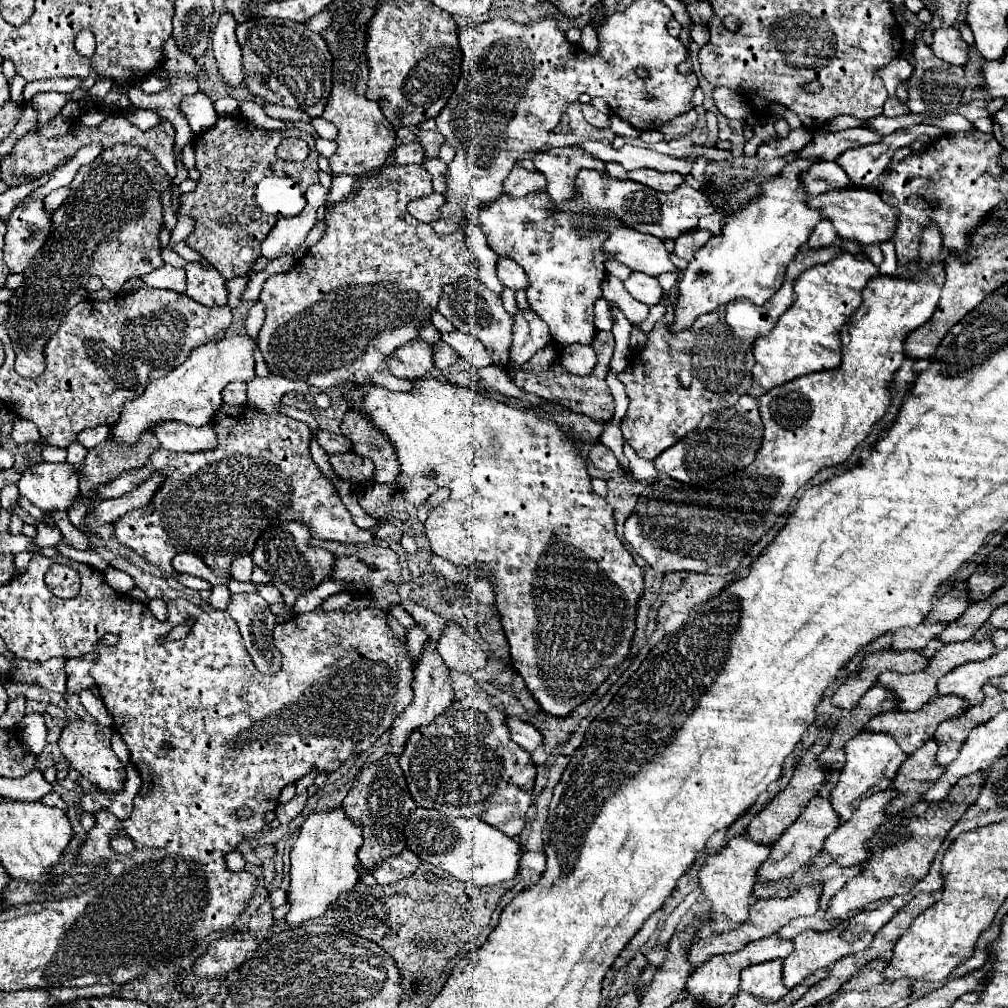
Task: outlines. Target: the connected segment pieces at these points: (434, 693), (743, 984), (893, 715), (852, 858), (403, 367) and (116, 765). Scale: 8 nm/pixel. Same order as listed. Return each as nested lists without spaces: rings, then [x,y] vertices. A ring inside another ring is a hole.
[[[426,642],[424,644],[424,652],[422,652],[422,660],[418,664],[418,668],[414,670],[414,682],[412,682],[412,690],[414,690],[414,698],[410,702],[408,708],[404,708],[404,712],[392,722],[390,728],[390,746],[386,756],[400,756],[408,736],[422,726],[428,726],[428,722],[432,722],[438,714],[442,714],[454,700],[454,690],[450,686],[450,670],[444,668],[444,662],[440,662],[440,656],[434,650],[434,644]]]
[[[770,960],[748,966],[740,978],[740,988],[760,996],[760,1002],[776,1002],[790,990],[782,982],[782,960]]]
[[[936,696],[936,698],[932,698],[932,702],[928,702],[926,706],[922,706],[922,708],[916,710],[916,712],[902,712],[902,710],[898,712],[898,710],[894,710],[894,712],[878,714],[876,718],[872,718],[872,722],[868,724],[866,732],[892,734],[892,738],[896,738],[898,746],[900,746],[904,752],[912,754],[912,752],[916,752],[926,740],[932,740],[932,738],[934,738],[934,732],[936,732],[936,728],[938,728],[940,722],[950,720],[950,718],[956,718],[958,714],[964,714],[970,706],[972,706],[972,704],[970,704],[968,700],[964,700],[964,698],[960,698],[960,696]]]
[[[880,792],[868,798],[868,802],[860,802],[860,810],[856,810],[852,820],[842,822],[836,828],[836,832],[826,840],[824,850],[842,866],[864,862],[868,858],[868,840],[876,828],[888,820],[886,808],[896,796],[898,794],[894,792]]]
[[[422,340],[400,346],[400,350],[388,358],[388,368],[394,376],[404,380],[424,378],[432,370],[432,346]]]
[[[72,722],[62,730],[62,736],[58,740],[58,746],[66,760],[86,778],[90,780],[98,790],[106,794],[116,794],[124,790],[124,780],[126,780],[126,768],[124,764],[116,758],[116,754],[111,748],[112,730],[108,726],[93,724],[88,722]]]

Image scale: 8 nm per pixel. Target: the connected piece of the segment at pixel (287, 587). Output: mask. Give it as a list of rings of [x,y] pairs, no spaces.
[[[282,522],[280,526],[266,530],[250,556],[256,566],[260,566],[266,574],[272,576],[272,584],[282,592],[284,604],[288,608],[294,606],[300,594],[314,590],[320,582],[330,578],[336,562],[334,554],[330,554],[328,550],[316,546],[310,548],[308,526],[304,526],[302,522]]]

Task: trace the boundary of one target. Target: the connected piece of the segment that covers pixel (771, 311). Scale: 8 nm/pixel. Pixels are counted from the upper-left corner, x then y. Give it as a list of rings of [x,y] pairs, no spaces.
[[[786,280],[764,306],[734,300],[696,318],[692,328],[672,332],[670,324],[674,322],[678,302],[678,286],[674,286],[668,292],[666,314],[654,324],[646,346],[632,354],[626,370],[618,374],[630,398],[628,412],[622,418],[622,436],[634,452],[640,458],[656,460],[658,454],[684,438],[688,430],[696,428],[704,414],[734,406],[752,386],[754,340],[768,334],[794,300],[794,280]]]

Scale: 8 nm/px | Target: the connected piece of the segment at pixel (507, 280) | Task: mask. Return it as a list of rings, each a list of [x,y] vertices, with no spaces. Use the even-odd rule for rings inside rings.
[[[498,258],[496,274],[498,274],[500,282],[514,292],[528,288],[528,278],[526,278],[524,270],[520,270],[520,266],[516,266],[516,262],[512,262],[510,258]]]

